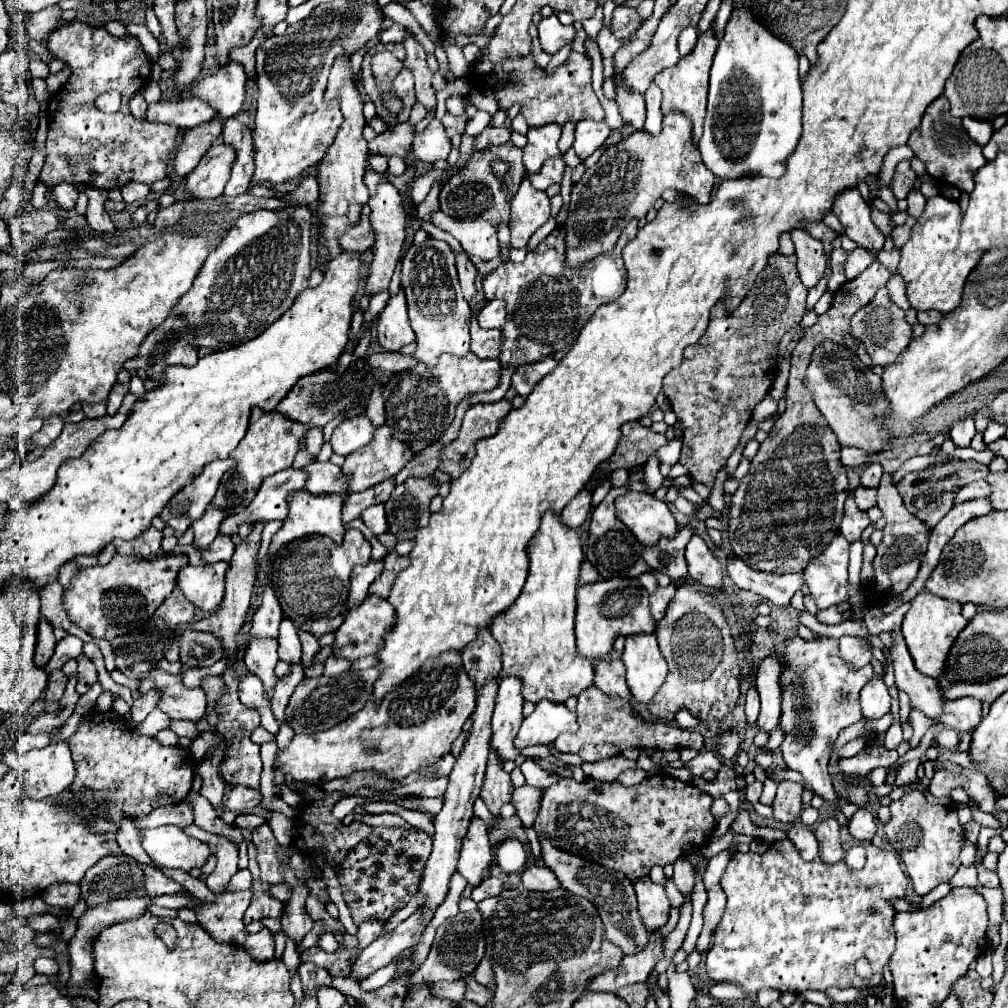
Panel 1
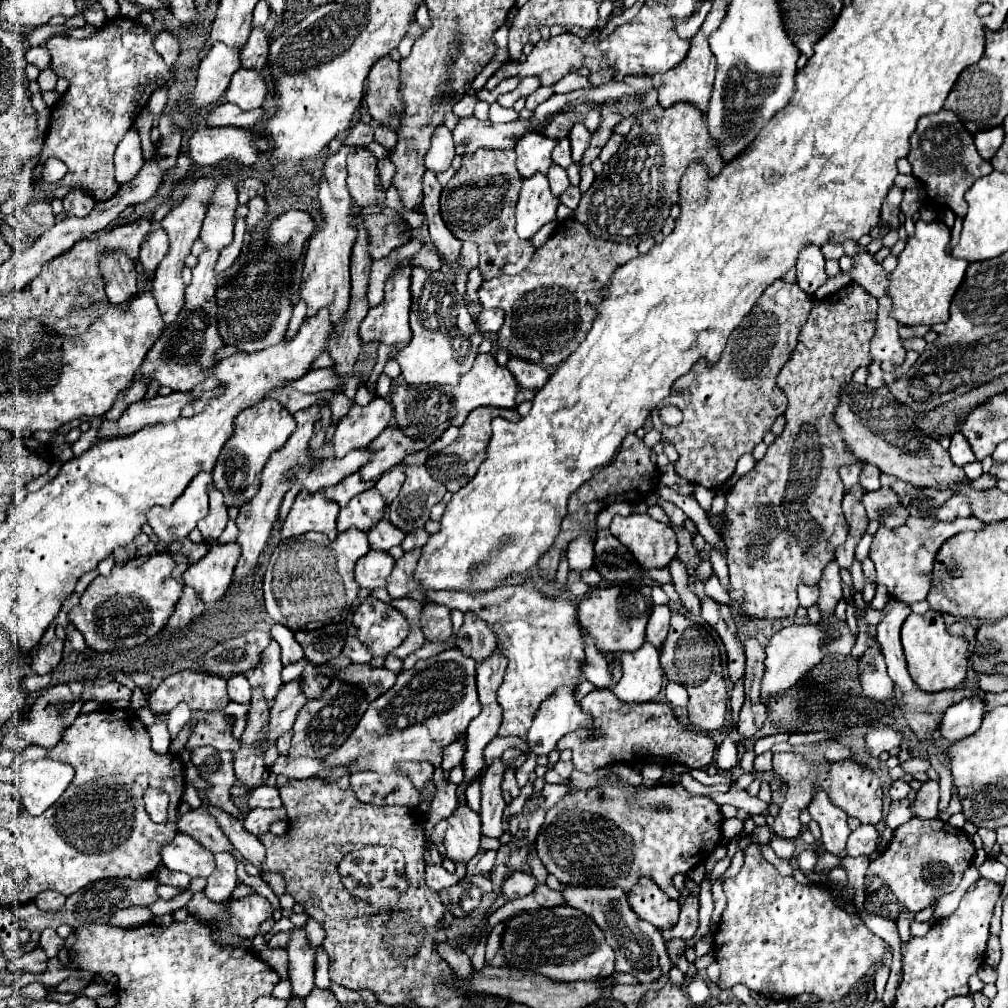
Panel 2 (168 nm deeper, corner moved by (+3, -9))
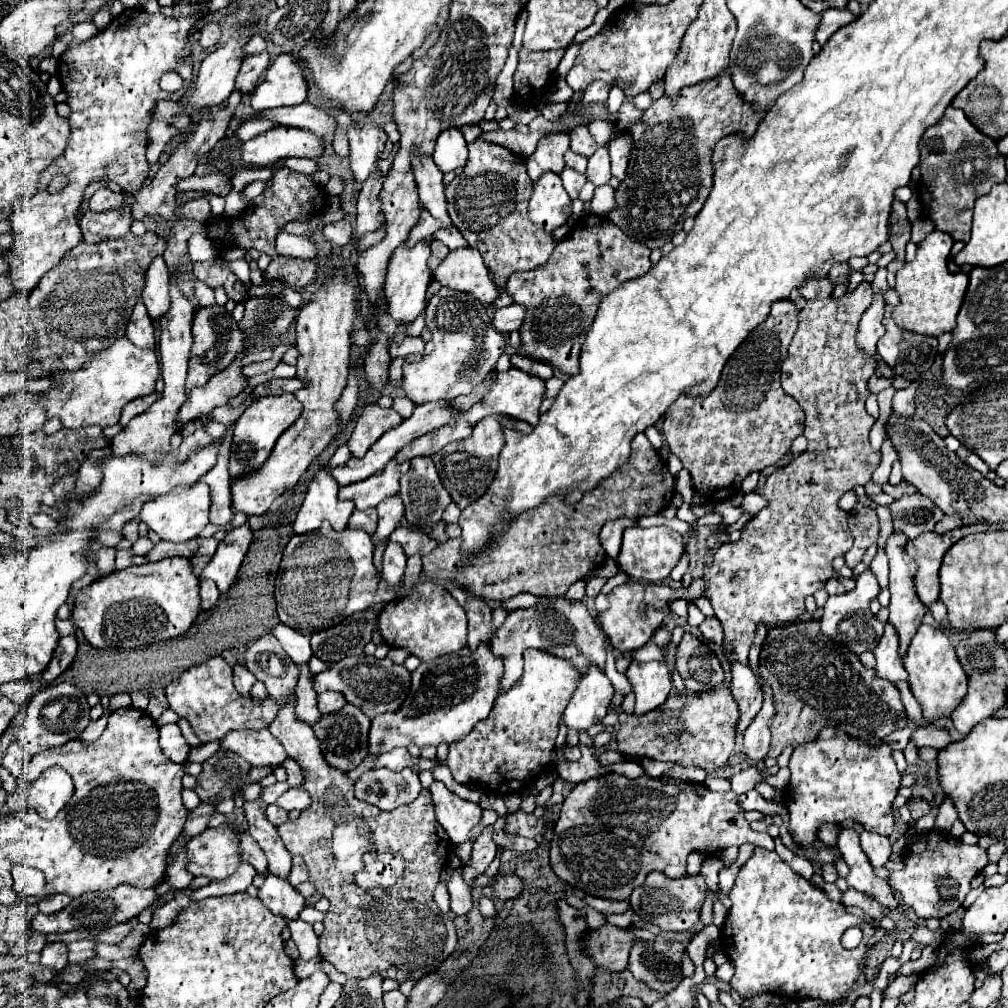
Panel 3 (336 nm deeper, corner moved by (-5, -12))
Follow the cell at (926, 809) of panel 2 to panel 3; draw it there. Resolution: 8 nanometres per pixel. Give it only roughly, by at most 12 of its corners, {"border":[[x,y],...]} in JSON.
{"border":[[914,796],[908,798],[908,808],[914,820],[926,816],[932,810],[932,802],[914,804]]}

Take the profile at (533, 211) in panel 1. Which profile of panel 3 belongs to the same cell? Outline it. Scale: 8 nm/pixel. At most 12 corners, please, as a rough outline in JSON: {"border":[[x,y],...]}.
{"border":[[558,174],[534,182],[528,214],[546,232],[566,224],[572,200]]}

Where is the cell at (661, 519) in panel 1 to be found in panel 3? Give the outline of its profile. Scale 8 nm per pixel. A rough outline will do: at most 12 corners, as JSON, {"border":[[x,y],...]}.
{"border":[[664,526],[626,528],[616,558],[646,582],[670,576],[684,538]]}

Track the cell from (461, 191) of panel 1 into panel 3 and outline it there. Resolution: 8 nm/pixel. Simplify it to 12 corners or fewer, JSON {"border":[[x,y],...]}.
{"border":[[482,138],[444,192],[500,290],[556,242],[528,218],[526,160]]}

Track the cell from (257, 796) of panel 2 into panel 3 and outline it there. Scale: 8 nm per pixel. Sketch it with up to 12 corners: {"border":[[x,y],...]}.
{"border":[[290,788],[276,800],[284,810],[306,810],[312,802],[302,788]]}

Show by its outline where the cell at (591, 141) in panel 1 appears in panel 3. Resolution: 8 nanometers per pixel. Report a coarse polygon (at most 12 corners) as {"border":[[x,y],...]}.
{"border":[[586,126],[570,132],[570,150],[582,156],[594,154],[598,144]]}

